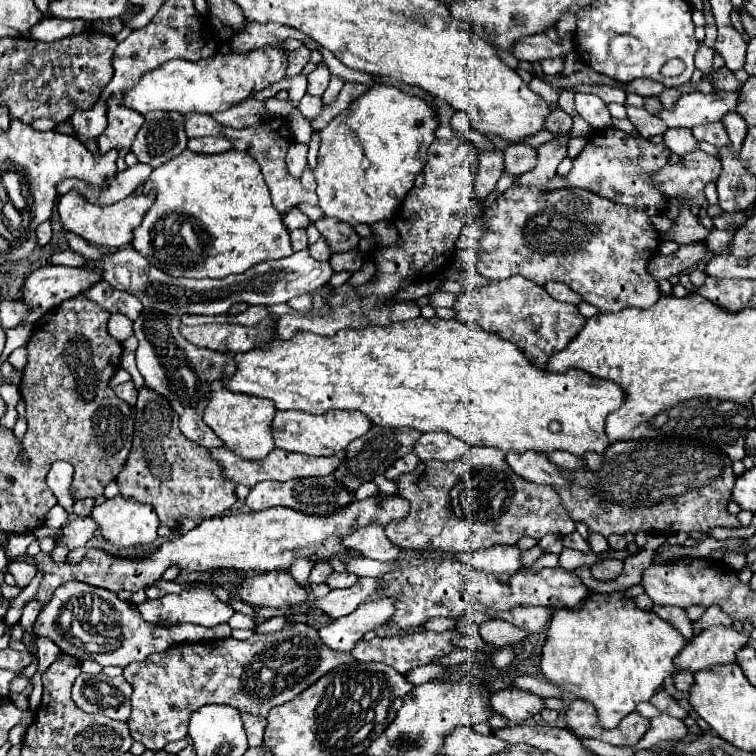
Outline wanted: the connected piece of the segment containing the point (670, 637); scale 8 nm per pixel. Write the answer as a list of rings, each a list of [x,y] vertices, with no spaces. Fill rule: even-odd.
[[[596,593],[590,595],[580,611],[558,609],[552,615],[546,643],[542,647],[540,669],[550,683],[562,687],[564,691],[572,691],[576,697],[592,703],[598,715],[598,725],[602,729],[614,729],[622,721],[622,717],[634,711],[636,703],[648,701],[658,691],[662,681],[672,675],[672,659],[684,649],[686,643],[688,641],[672,625],[660,619],[654,611],[638,609],[632,599],[628,603],[626,599],[622,599],[622,593]]]

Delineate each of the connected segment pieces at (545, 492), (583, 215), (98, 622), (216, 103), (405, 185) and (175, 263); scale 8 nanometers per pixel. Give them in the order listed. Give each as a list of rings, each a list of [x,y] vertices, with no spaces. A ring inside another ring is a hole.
[[[470,447],[462,459],[442,463],[442,461],[424,461],[412,473],[406,473],[396,479],[400,487],[400,495],[410,501],[410,513],[402,521],[394,521],[386,525],[386,535],[394,545],[414,551],[478,551],[494,545],[514,545],[524,535],[568,535],[574,533],[572,519],[566,509],[560,505],[554,487],[528,483],[518,477],[506,463],[504,453],[494,447]]]
[[[510,187],[486,213],[488,231],[478,241],[478,273],[488,279],[508,279],[512,275],[528,277],[544,285],[548,281],[562,281],[576,291],[584,301],[600,309],[600,313],[620,311],[626,307],[648,309],[660,299],[658,283],[646,271],[646,265],[660,247],[660,233],[652,225],[644,209],[618,205],[610,199],[598,197],[584,189],[540,191],[536,187]]]
[[[70,581],[58,587],[34,621],[34,633],[48,637],[54,641],[62,653],[72,655],[78,661],[92,659],[102,667],[118,665],[126,667],[134,661],[146,661],[152,653],[162,653],[178,643],[194,643],[208,639],[224,639],[230,637],[232,629],[228,623],[216,627],[200,627],[200,625],[154,625],[142,619],[134,603],[120,601],[112,591],[92,587],[80,581]]]
[[[266,47],[256,49],[252,53],[234,55],[234,53],[216,53],[212,59],[204,61],[184,61],[174,59],[166,65],[146,73],[124,97],[122,105],[146,115],[148,111],[178,111],[178,113],[214,113],[226,111],[236,103],[260,93],[262,89],[270,87],[272,83],[284,77],[288,63],[286,55],[280,47]],[[174,105],[188,105],[188,107],[174,107]]]
[[[370,87],[354,101],[354,105],[334,117],[328,127],[320,131],[322,145],[314,177],[318,183],[316,195],[320,199],[320,209],[324,211],[324,215],[350,225],[372,225],[377,221],[392,219],[402,207],[406,193],[414,187],[416,175],[420,175],[426,167],[428,147],[436,141],[438,125],[438,113],[424,99],[402,93],[396,87]]]
[[[186,149],[178,157],[154,169],[143,187],[143,192],[155,192],[156,203],[150,207],[140,227],[134,229],[132,245],[154,267],[170,273],[172,277],[184,275],[194,279],[222,279],[230,273],[244,273],[246,269],[262,261],[280,259],[292,253],[288,231],[280,219],[280,213],[270,201],[270,193],[260,173],[260,165],[244,151],[230,149],[220,155],[198,155]],[[184,223],[190,223],[196,241],[186,241],[186,237],[180,233]]]

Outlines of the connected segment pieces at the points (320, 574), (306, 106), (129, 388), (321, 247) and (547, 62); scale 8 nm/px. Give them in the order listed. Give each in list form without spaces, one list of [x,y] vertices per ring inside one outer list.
[[[320,561],[310,571],[310,583],[326,583],[326,579],[332,575],[332,565],[326,561]]]
[[[306,94],[299,105],[300,112],[308,119],[314,119],[323,108],[322,98]]]
[[[130,381],[130,383],[122,383],[122,385],[118,385],[118,387],[114,389],[114,393],[116,393],[122,401],[126,401],[130,407],[136,405],[136,395],[138,395],[138,391],[136,391],[136,387],[134,387],[132,381]]]
[[[320,239],[316,245],[312,245],[312,247],[308,247],[308,249],[310,249],[310,255],[312,255],[314,259],[320,259],[320,261],[326,261],[328,255],[330,255],[330,247],[326,247],[324,239]]]
[[[556,57],[556,59],[544,59],[542,63],[540,63],[540,67],[542,67],[542,71],[546,73],[546,75],[558,75],[560,71],[562,71],[562,57]]]

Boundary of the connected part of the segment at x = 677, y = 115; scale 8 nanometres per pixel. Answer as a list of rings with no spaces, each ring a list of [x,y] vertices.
[[[694,91],[694,93],[682,95],[682,97],[674,103],[674,107],[670,107],[670,109],[660,109],[658,117],[660,117],[668,127],[694,127],[694,125],[700,125],[700,123],[706,123],[706,121],[720,121],[724,113],[734,111],[736,99],[738,99],[738,93],[710,93],[710,95],[704,95],[704,93],[700,93],[700,91]]]

